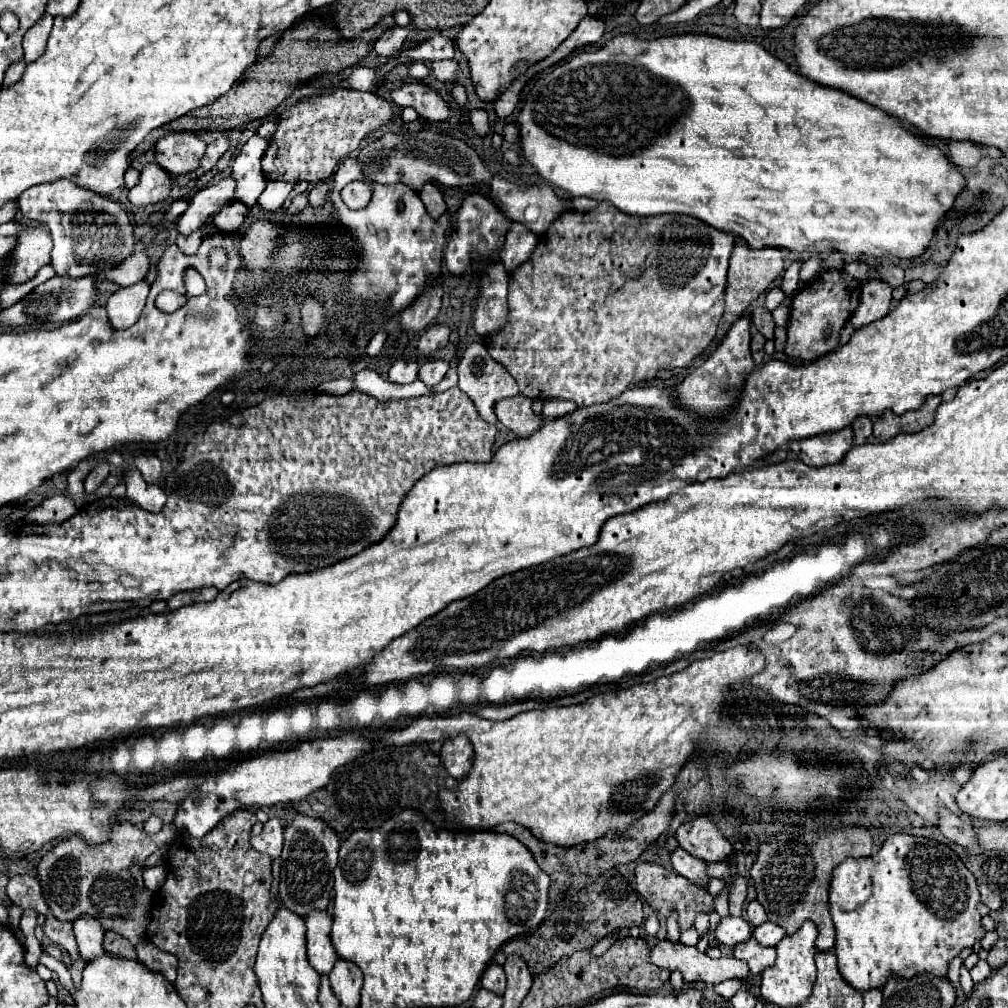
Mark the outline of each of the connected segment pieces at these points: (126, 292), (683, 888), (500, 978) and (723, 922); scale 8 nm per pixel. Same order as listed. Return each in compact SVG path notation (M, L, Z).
M138 281L128 287L120 287L114 295L110 295L106 303L108 319L116 329L126 329L138 321L138 315L142 313L142 307L148 297L148 281Z
M642 861L642 863L638 863L638 867L636 867L634 873L636 873L636 889L638 889L638 893L646 899L646 903L648 903L652 909L660 911L662 915L668 915L670 909L678 909L680 929L692 927L692 925L694 925L694 917L696 917L698 911L706 911L706 913L708 913L708 911L714 909L714 905L712 905L712 895L710 895L706 889L698 887L696 883L684 879L682 875L678 875L678 873L674 873L674 871L664 869L662 865Z
M490 963L490 967L488 967L488 969L484 971L484 975L482 975L482 987L484 987L484 989L490 989L490 991L494 991L494 993L504 993L506 975L504 975L502 965Z
M728 915L728 917L720 919L714 935L716 935L718 943L734 947L734 945L738 945L742 941L748 941L752 937L752 929L750 929L750 923L744 921L742 917Z

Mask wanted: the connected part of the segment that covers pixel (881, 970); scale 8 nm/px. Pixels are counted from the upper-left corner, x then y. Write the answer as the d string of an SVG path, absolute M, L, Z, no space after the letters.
M894 833L890 835L884 845L880 847L880 851L876 855L870 857L848 857L844 859L834 871L832 871L832 881L830 881L830 913L832 913L832 921L836 927L836 957L838 957L838 971L840 975L858 991L866 991L866 987L882 987L892 973L900 975L900 977L914 977L918 973L934 973L934 975L942 975L946 977L948 971L948 961L956 955L960 955L960 951L964 947L972 947L978 939L984 937L984 929L980 927L980 915L976 911L976 903L980 901L980 893L978 893L978 885L974 875L966 869L966 865L960 861L960 857L944 843L938 843L934 839L928 837L914 837L914 835L906 835L906 833Z

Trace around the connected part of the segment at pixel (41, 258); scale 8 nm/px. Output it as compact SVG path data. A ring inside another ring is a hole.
M34 229L18 237L18 251L14 251L14 263L10 263L10 283L24 283L36 275L36 271L50 263L52 239L44 229Z

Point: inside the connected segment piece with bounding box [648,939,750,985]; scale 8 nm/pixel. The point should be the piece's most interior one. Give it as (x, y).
(695, 966)

